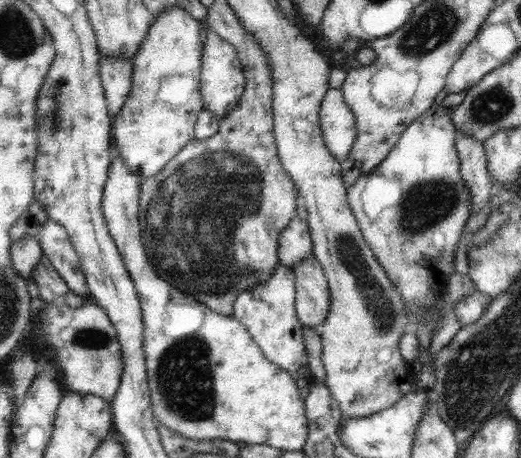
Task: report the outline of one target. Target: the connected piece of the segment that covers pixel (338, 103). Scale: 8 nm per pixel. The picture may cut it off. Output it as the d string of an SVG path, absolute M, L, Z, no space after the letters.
M340 89L326 91L319 108L319 125L326 148L342 162L352 150L358 129Z

